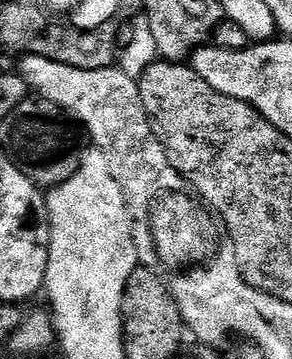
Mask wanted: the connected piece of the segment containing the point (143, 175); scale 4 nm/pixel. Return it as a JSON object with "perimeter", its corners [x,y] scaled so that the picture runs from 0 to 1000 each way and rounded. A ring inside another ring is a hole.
{"perimeter":[[[82,153],[62,173],[62,206],[79,212],[96,245],[130,273],[158,276],[247,334],[267,337],[305,387],[312,373],[308,396],[339,409],[346,426],[360,426],[360,448],[373,448],[373,471],[387,471],[387,493],[414,515],[414,538],[449,543],[449,565],[462,565],[462,599],[476,599],[476,610],[490,610],[490,588],[503,588],[503,554],[517,554],[531,532],[558,532],[558,521],[613,524],[613,507],[627,501],[627,490],[599,499],[610,487],[606,471],[579,448],[555,398],[531,379],[531,362],[517,357],[517,334],[507,331],[483,292],[483,259],[466,223],[438,214],[394,181],[329,198],[295,198],[137,153]]]}

